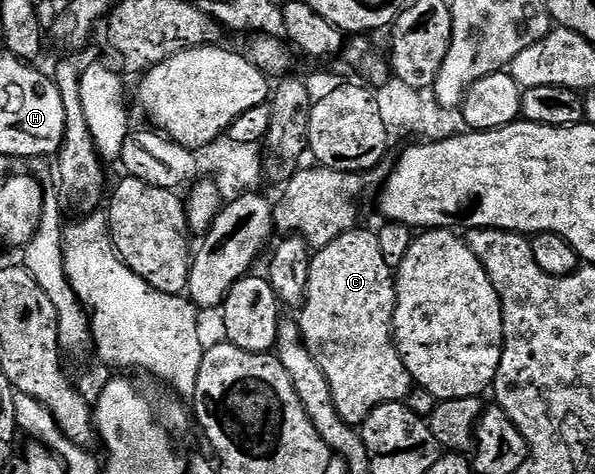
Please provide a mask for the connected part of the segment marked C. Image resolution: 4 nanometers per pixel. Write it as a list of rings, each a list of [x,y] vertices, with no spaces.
[[[364,228],[350,230],[343,234],[333,244],[318,247],[311,255],[311,267],[309,268],[309,284],[307,285],[307,300],[301,308],[303,315],[297,318],[299,327],[303,330],[303,342],[309,348],[309,352],[321,364],[321,372],[325,372],[325,380],[329,380],[329,388],[333,392],[333,400],[337,404],[337,412],[344,418],[350,426],[362,427],[363,421],[381,404],[390,402],[402,402],[413,389],[411,373],[405,368],[405,364],[399,355],[399,349],[395,346],[395,274],[393,267],[385,260],[385,255],[381,252],[378,233],[371,234]]]

